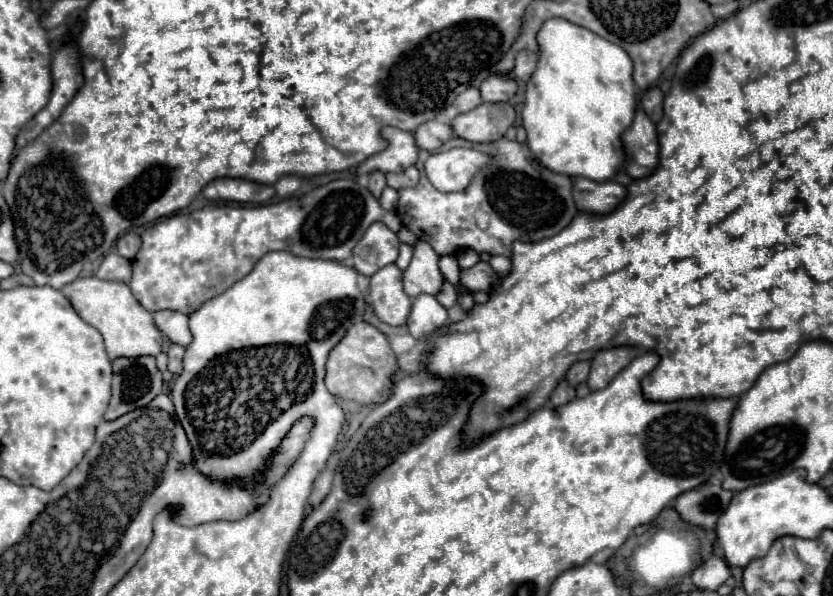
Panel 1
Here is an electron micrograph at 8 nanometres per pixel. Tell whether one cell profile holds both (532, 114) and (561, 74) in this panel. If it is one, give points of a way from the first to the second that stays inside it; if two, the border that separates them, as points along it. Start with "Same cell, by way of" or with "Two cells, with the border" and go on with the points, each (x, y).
Same cell, by way of (535, 115)

